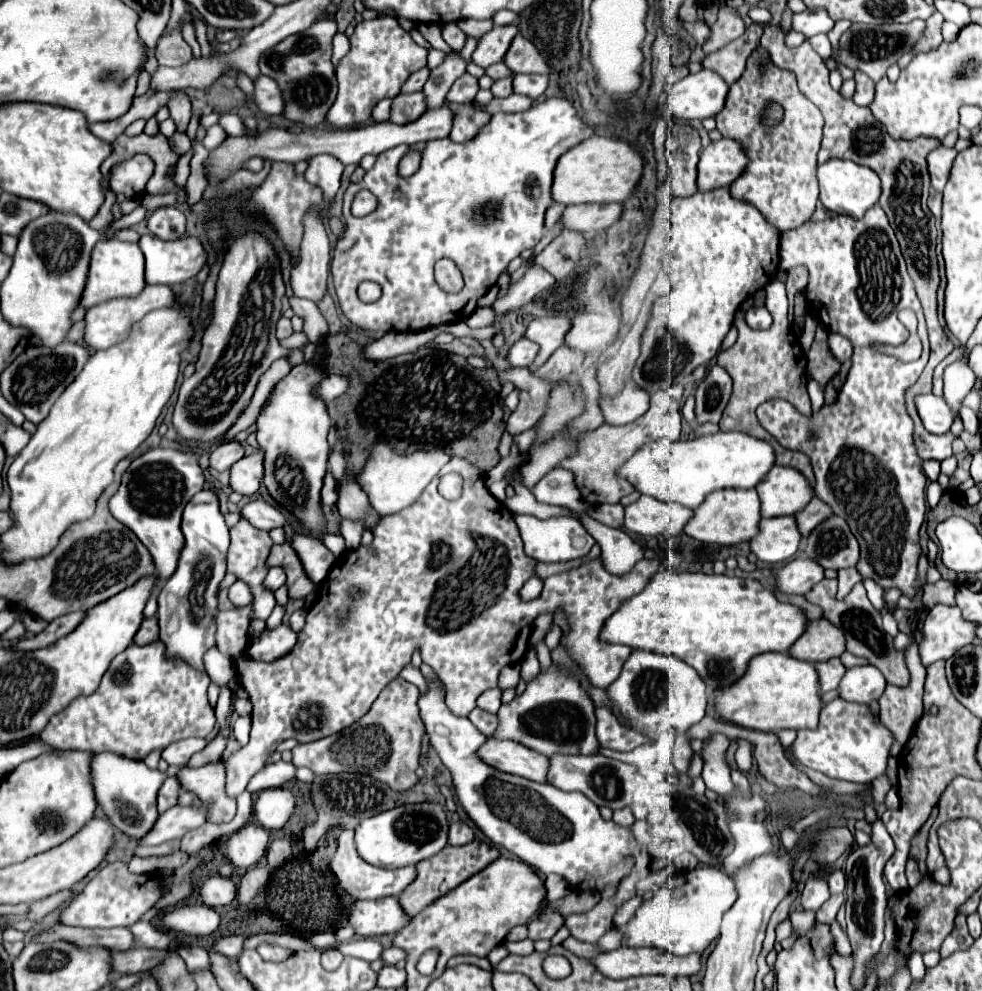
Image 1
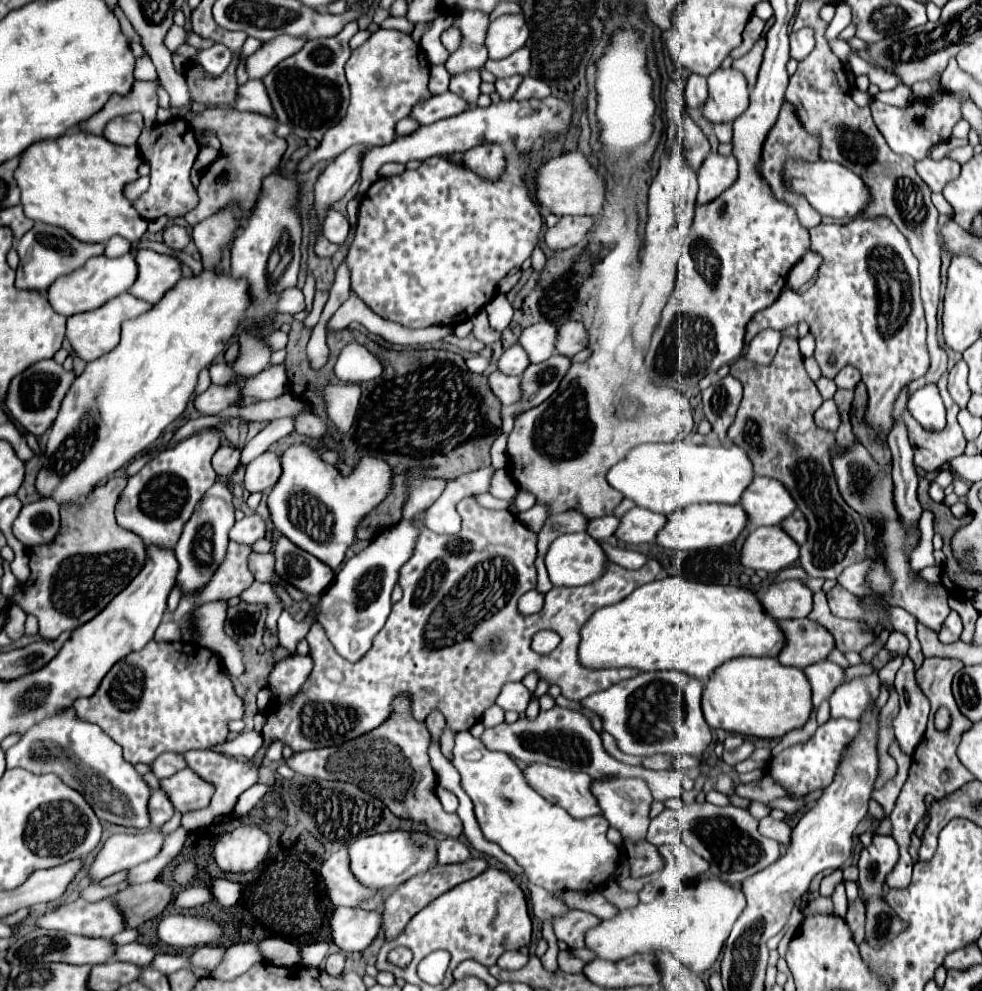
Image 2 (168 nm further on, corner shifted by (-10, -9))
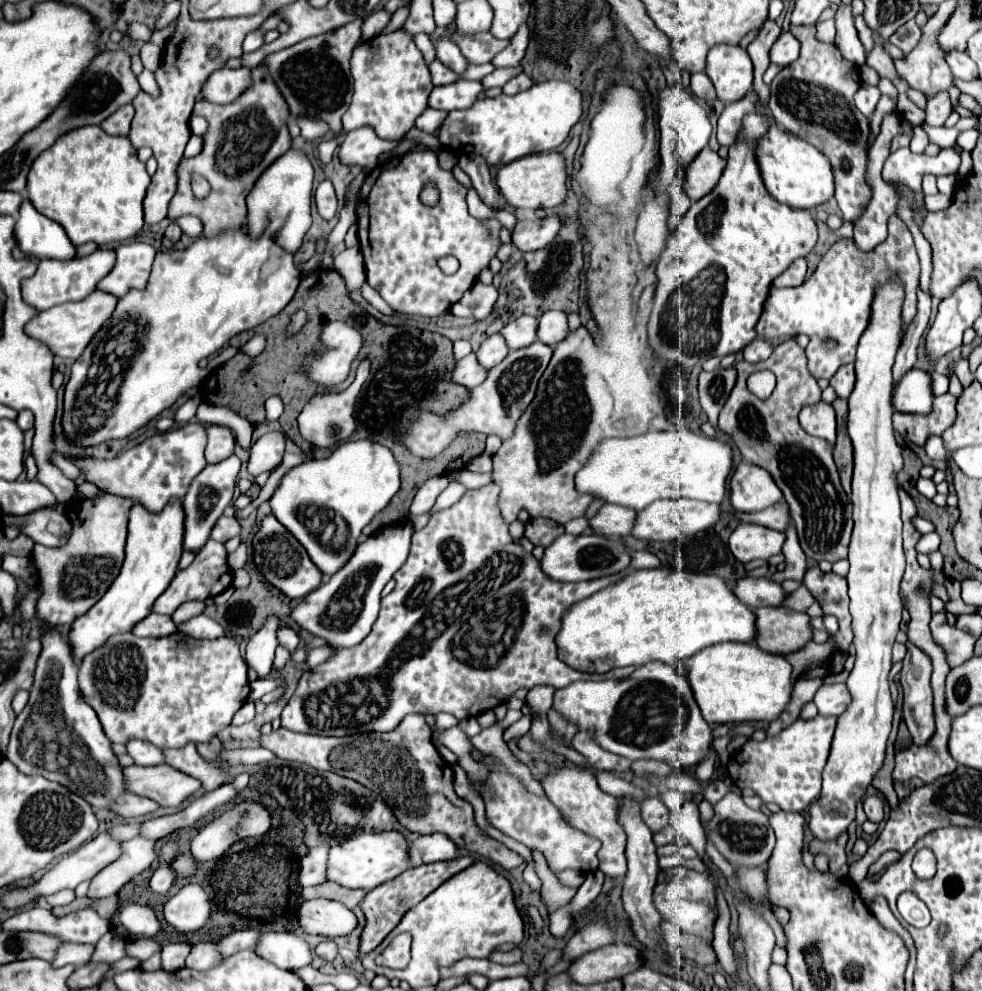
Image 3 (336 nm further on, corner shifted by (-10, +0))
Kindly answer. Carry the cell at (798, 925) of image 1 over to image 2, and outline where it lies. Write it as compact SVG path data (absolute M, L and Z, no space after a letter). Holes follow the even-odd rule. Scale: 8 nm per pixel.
M815 895L811 901L809 901L809 907L803 911L805 917L815 917L815 915L831 915L833 911L833 903L829 897L821 897L821 895Z

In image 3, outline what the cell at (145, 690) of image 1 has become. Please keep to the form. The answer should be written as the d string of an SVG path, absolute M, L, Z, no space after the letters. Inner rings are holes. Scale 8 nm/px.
M127 632L127 634L115 634L103 646L99 646L99 650L93 650L91 654L87 654L81 660L79 686L81 686L83 698L97 712L97 716L101 720L101 726L103 726L103 732L105 732L105 736L111 742L123 744L129 738L139 738L139 740L147 740L147 742L151 742L151 744L155 744L159 748L181 748L187 742L209 742L217 732L221 732L225 726L231 724L235 712L243 706L243 702L247 700L247 696L251 692L249 680L247 680L247 664L245 664L243 656L241 656L239 642L235 638L231 638L231 636L227 636L227 634L221 636L221 638L209 640L209 642L195 642L193 646L189 646L189 642L183 642L183 640L195 640L195 638L189 638L189 636L181 634L181 632L175 632L175 634L165 636L165 638L137 638L131 632Z

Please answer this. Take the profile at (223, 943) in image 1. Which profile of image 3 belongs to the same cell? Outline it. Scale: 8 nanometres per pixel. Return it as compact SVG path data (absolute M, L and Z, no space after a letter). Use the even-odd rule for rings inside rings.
M167 944L161 950L161 970L173 974L185 966L185 956L189 954L189 944Z

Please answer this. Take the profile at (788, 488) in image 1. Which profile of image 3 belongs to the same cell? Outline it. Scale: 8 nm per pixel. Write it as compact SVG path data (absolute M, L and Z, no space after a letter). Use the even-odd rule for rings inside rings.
M741 462L731 474L729 498L731 506L739 512L759 512L777 504L783 494L767 470L749 462Z

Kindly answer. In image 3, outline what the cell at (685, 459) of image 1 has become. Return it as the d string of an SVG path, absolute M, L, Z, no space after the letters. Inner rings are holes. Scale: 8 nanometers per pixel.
M665 430L665 432L647 432L633 438L607 438L591 454L589 462L577 472L575 488L581 494L595 496L607 504L619 504L633 510L643 510L659 498L693 498L703 502L719 504L725 496L725 480L733 468L731 448L715 438L697 436L689 430Z

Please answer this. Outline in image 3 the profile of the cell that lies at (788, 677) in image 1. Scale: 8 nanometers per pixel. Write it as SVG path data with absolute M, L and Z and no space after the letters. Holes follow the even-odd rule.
M721 642L687 658L679 668L687 674L695 702L705 722L729 724L749 720L775 720L791 698L791 664L783 656L763 652L753 642Z

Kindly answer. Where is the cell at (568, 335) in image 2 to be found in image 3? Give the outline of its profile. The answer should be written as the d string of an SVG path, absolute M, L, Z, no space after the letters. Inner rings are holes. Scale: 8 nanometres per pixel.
M549 310L547 314L539 316L539 326L537 326L537 338L547 344L547 346L555 346L557 342L561 342L569 332L569 324L567 324L567 314L565 312L557 312L557 310Z

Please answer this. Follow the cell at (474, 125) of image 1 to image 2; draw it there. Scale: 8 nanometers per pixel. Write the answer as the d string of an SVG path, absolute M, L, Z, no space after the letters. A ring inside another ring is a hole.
M483 143L465 151L463 163L485 179L497 179L505 171L505 149L497 143Z

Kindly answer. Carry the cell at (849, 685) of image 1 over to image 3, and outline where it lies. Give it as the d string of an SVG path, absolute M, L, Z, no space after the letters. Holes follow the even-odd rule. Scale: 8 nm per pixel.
M823 684L813 698L821 716L839 716L851 702L845 684Z

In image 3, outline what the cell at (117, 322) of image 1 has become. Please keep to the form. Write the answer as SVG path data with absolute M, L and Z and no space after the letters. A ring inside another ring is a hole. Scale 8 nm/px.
M95 290L95 294L89 294L87 298L83 298L79 302L67 302L67 304L39 312L25 326L25 334L43 342L49 350L53 350L53 356L57 356L57 358L77 360L83 354L85 346L95 336L95 332L111 318L115 304L117 304L117 298L113 294L105 294L105 292Z

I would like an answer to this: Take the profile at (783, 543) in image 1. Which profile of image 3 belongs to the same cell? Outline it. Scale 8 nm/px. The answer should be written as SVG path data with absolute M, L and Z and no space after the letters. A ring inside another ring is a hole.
M739 524L729 536L729 550L739 562L751 562L753 558L771 558L781 552L785 542L783 532L775 532L757 524Z

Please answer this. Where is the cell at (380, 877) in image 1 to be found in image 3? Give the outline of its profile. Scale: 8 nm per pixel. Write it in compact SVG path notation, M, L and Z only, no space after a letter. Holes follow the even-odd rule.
M313 846L305 856L299 858L299 884L301 886L317 886L325 882L325 866L327 866L327 846Z

